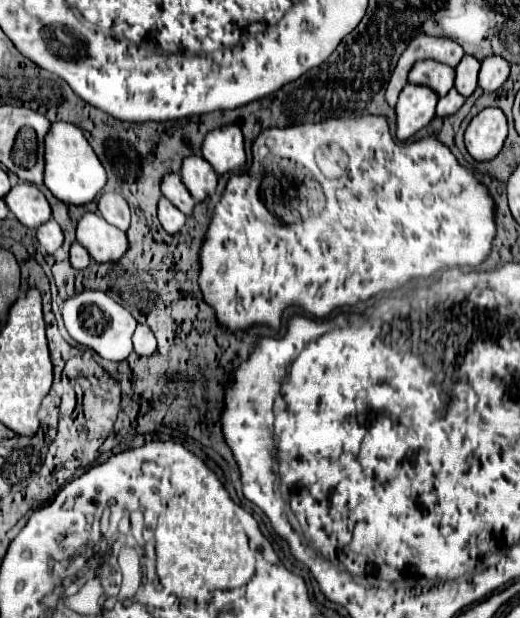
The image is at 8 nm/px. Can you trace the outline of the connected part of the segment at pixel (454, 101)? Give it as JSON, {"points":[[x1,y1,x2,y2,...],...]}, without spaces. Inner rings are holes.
{"points":[[455,88,449,90,443,98,439,98,437,116,451,116,451,114,455,114,463,106,463,102,465,102,465,98]]}

